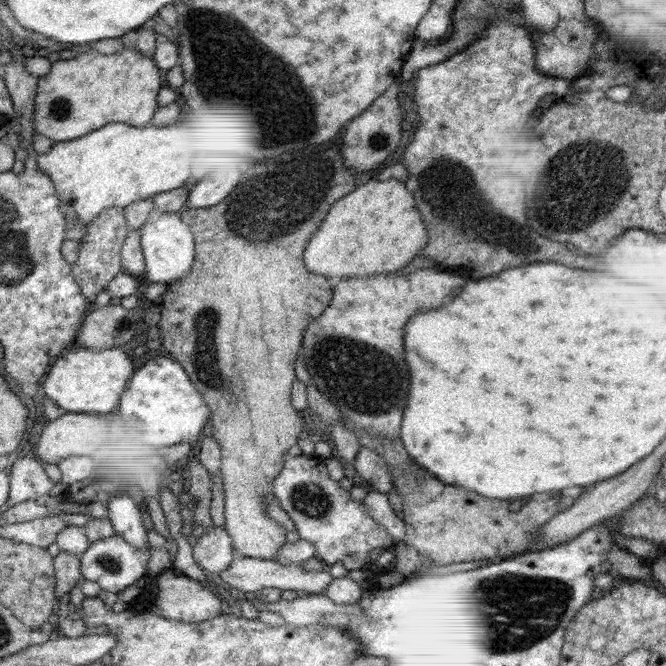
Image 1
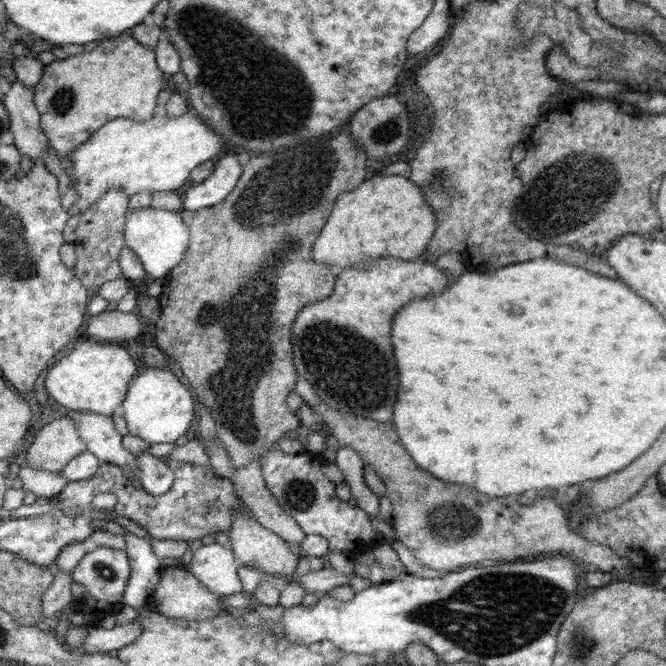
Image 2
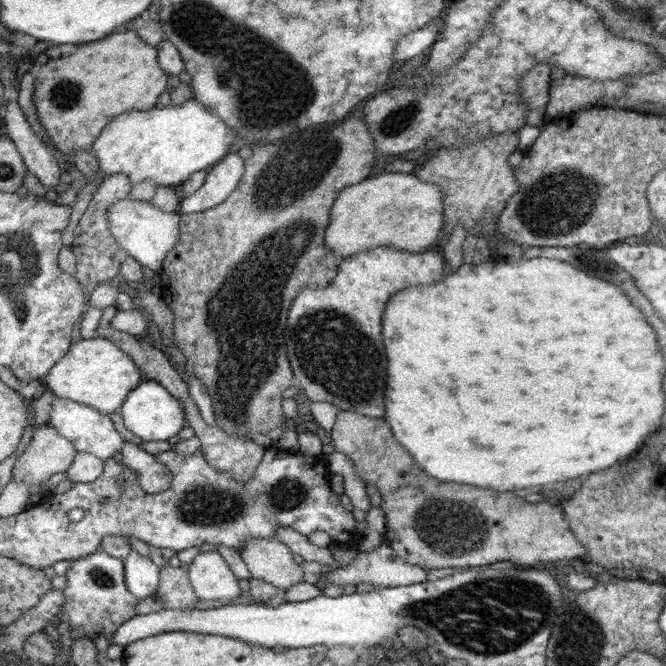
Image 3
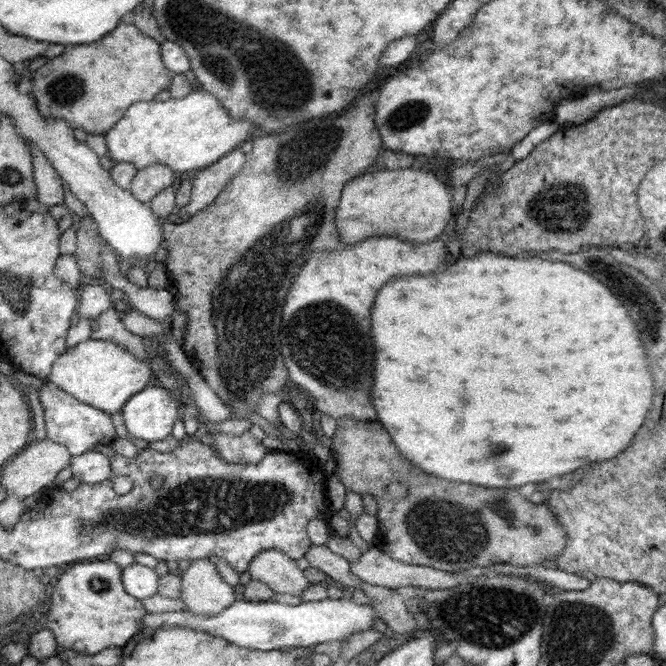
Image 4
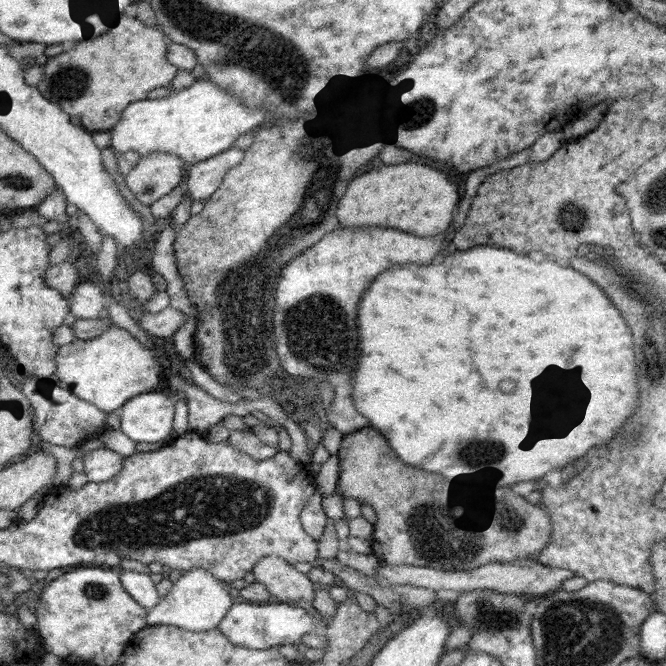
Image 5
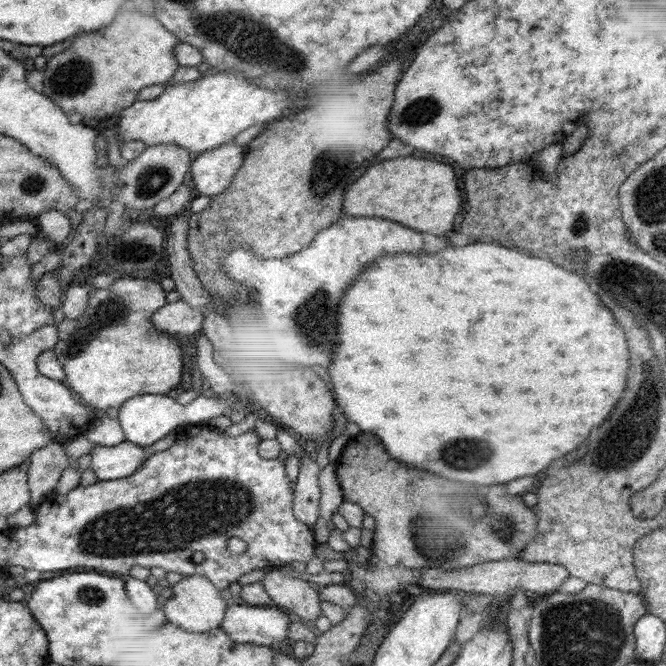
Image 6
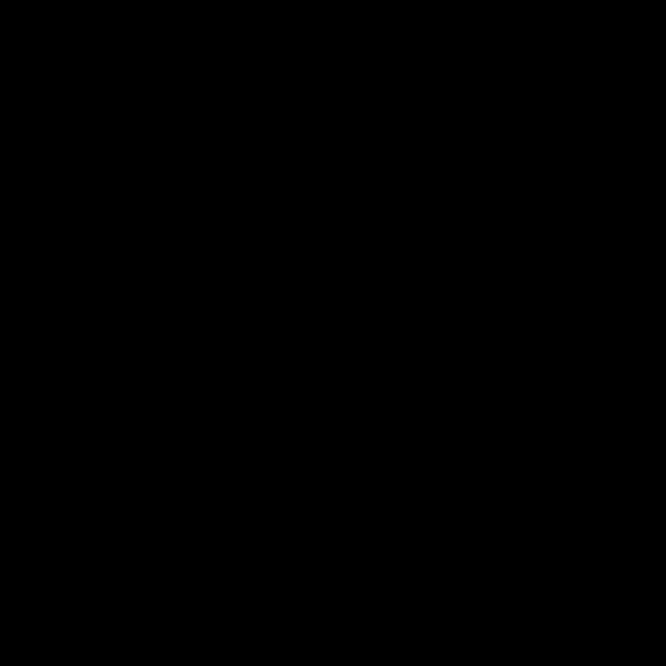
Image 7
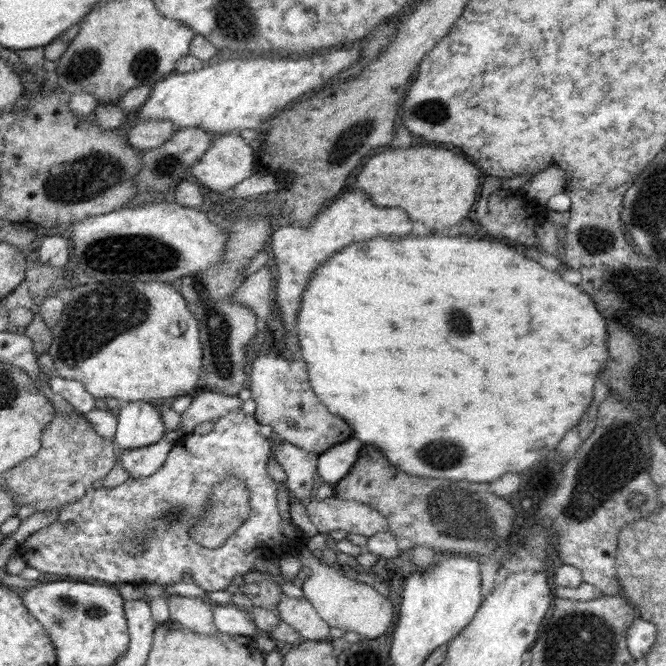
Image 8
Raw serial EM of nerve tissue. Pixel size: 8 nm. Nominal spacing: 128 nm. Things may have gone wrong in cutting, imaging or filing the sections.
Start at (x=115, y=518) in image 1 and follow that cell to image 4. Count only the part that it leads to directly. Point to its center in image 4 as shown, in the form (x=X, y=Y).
(x=141, y=582)

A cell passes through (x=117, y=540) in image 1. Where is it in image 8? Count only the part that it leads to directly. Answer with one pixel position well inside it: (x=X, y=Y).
(x=86, y=621)

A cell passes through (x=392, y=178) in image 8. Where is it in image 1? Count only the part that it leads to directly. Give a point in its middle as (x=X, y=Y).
(x=377, y=229)

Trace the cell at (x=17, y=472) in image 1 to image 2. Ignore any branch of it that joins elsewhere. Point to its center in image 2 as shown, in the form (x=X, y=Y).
(x=41, y=484)

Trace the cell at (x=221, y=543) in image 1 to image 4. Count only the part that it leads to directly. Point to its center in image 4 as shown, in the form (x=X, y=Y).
(x=202, y=591)

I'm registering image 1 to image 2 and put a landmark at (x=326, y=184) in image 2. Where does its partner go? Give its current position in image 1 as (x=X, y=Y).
(x=326, y=184)

